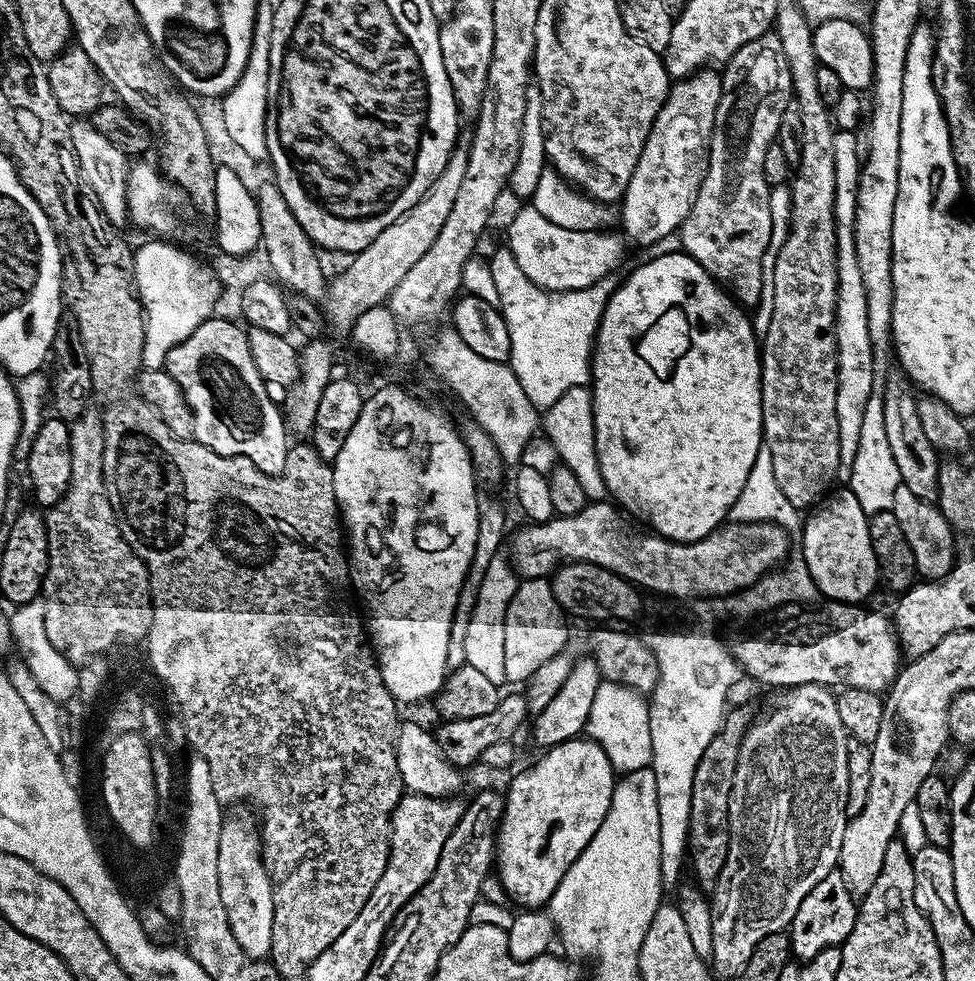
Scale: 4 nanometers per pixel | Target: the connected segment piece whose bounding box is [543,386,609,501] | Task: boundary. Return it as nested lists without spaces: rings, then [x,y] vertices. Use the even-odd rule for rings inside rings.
[[[580,387],[567,390],[552,406],[546,409],[544,416],[544,432],[552,443],[554,451],[560,455],[559,463],[569,468],[578,478],[582,490],[586,490],[589,501],[608,500],[608,487],[602,478],[602,470],[598,466],[598,454],[594,442],[594,410],[592,409],[591,387]]]

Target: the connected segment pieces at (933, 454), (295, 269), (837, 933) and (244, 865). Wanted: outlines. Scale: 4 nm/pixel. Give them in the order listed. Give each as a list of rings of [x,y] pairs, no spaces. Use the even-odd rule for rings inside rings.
[[[903,370],[889,371],[884,382],[884,418],[886,438],[890,441],[890,451],[894,453],[894,462],[898,465],[898,474],[903,488],[918,498],[931,501],[937,495],[940,482],[941,453],[926,438],[922,430],[922,418],[918,418],[918,396],[914,385]]]
[[[268,182],[261,186],[260,192],[258,188],[255,197],[260,215],[262,252],[268,255],[268,264],[273,272],[271,275],[287,291],[296,292],[315,302],[323,301],[326,295],[326,276],[324,280],[324,268],[320,265],[321,253],[306,230],[302,230],[298,218],[294,218],[290,206],[286,206],[286,198],[282,198],[280,188],[276,183]]]
[[[834,870],[829,876],[822,878],[822,882],[818,882],[818,886],[814,886],[814,890],[810,890],[810,894],[806,894],[806,898],[802,898],[802,906],[798,906],[798,910],[792,919],[790,935],[793,957],[800,962],[812,960],[822,950],[843,945],[844,939],[850,934],[850,930],[854,930],[857,911],[857,897],[853,896],[851,888],[844,881],[844,877],[840,875],[839,871]]]
[[[225,819],[218,838],[218,886],[230,930],[249,958],[264,958],[272,950],[274,898],[268,871],[264,868],[262,845],[257,829],[248,820]]]

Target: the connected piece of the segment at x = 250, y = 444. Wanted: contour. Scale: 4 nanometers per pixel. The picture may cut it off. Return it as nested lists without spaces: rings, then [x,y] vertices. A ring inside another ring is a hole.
[[[213,318],[202,322],[190,338],[186,338],[166,358],[163,371],[178,382],[184,395],[184,401],[194,414],[194,439],[223,456],[245,456],[268,476],[278,476],[284,471],[288,461],[290,433],[286,427],[286,416],[281,405],[276,404],[266,394],[266,386],[258,374],[258,366],[254,366],[254,358],[250,354],[248,333],[242,327],[231,324],[228,320]]]

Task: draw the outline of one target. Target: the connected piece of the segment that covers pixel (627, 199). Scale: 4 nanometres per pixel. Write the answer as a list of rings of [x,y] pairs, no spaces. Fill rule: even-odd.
[[[700,70],[679,82],[673,83],[668,89],[668,97],[662,106],[662,110],[658,110],[658,114],[654,120],[654,126],[646,138],[646,146],[638,158],[638,166],[634,166],[634,174],[630,178],[630,182],[626,186],[626,190],[624,191],[622,197],[622,205],[624,204],[624,216],[622,212],[622,224],[624,220],[625,232],[623,232],[623,235],[627,237],[629,241],[632,239],[634,243],[638,244],[637,246],[647,246],[649,244],[656,243],[660,239],[666,238],[667,235],[675,233],[677,229],[679,229],[680,225],[683,224],[684,219],[686,219],[686,217],[688,217],[690,214],[692,203],[694,202],[694,198],[700,189],[700,179],[703,178],[705,170],[708,169],[708,143],[712,137],[712,127],[714,126],[714,118],[716,117],[716,101],[720,99],[721,77],[717,75],[717,73],[715,76],[715,74],[712,72],[715,71]]]

